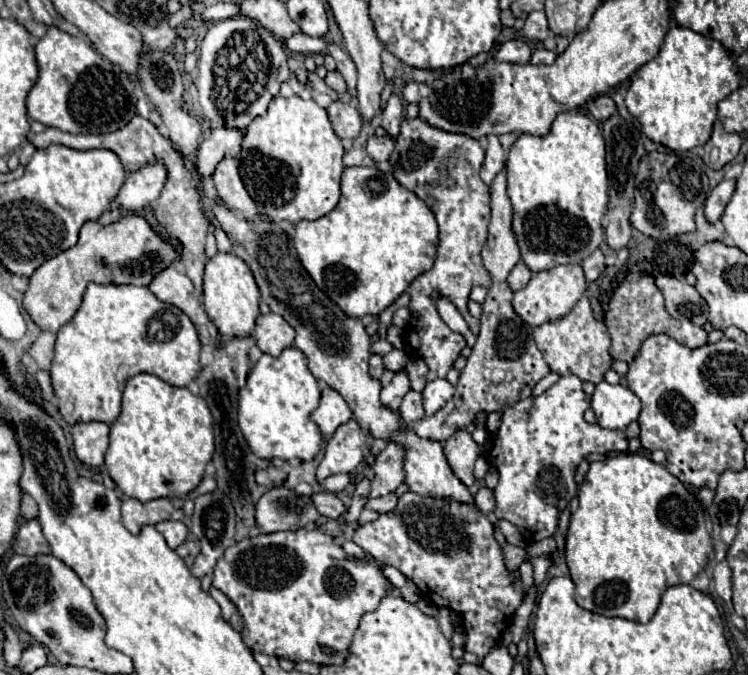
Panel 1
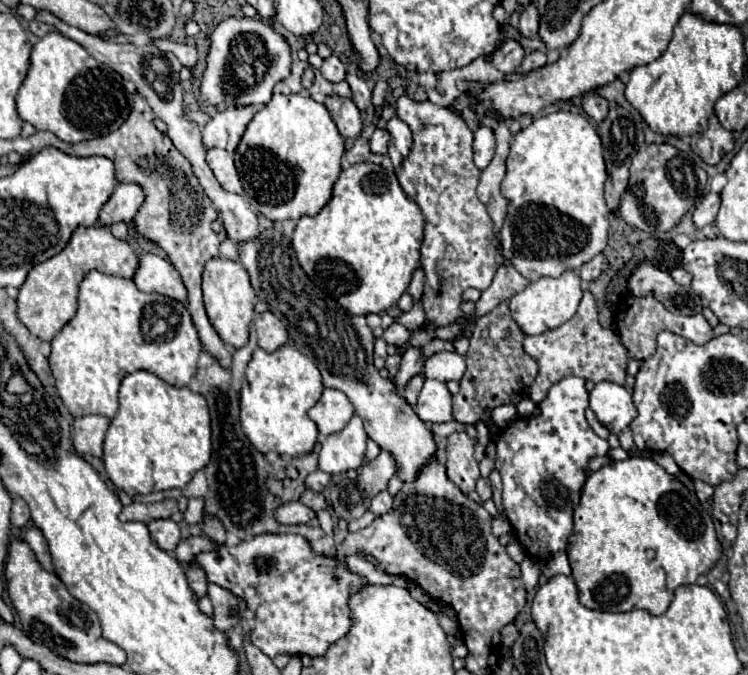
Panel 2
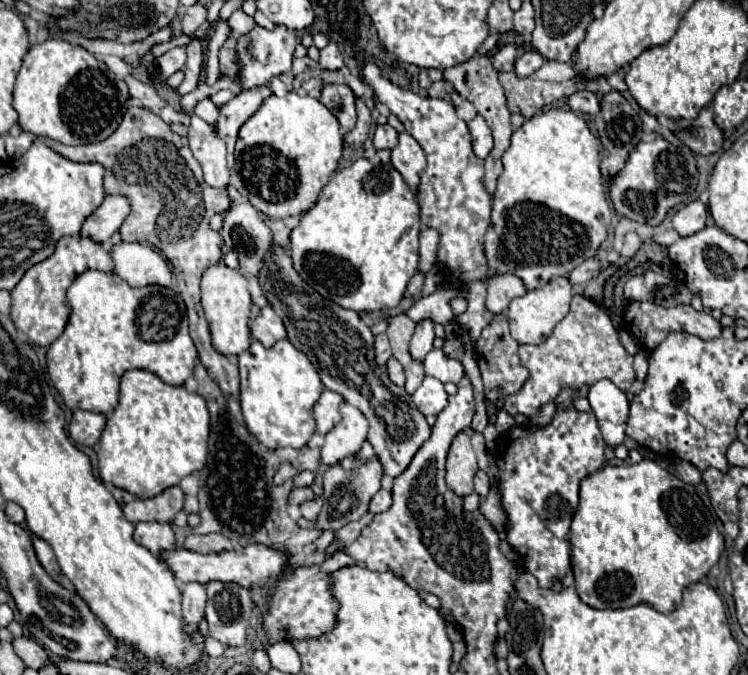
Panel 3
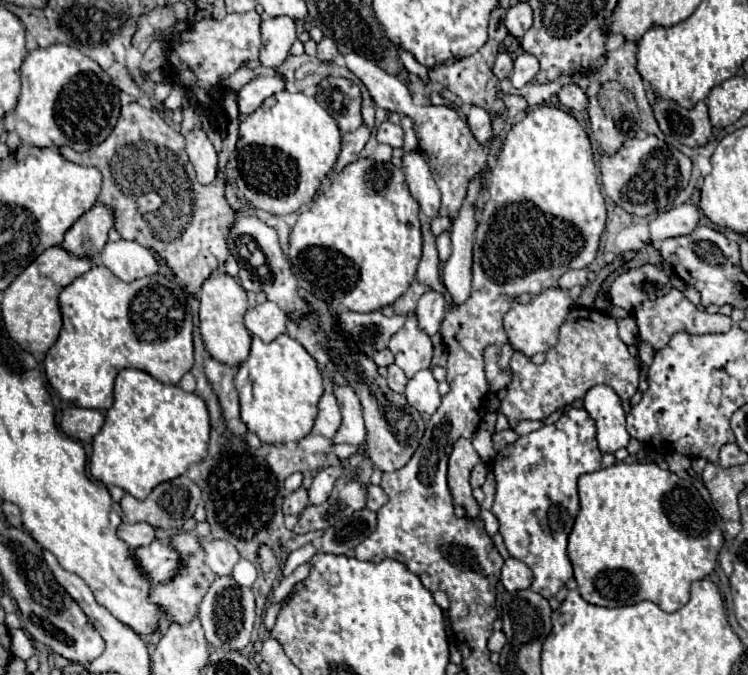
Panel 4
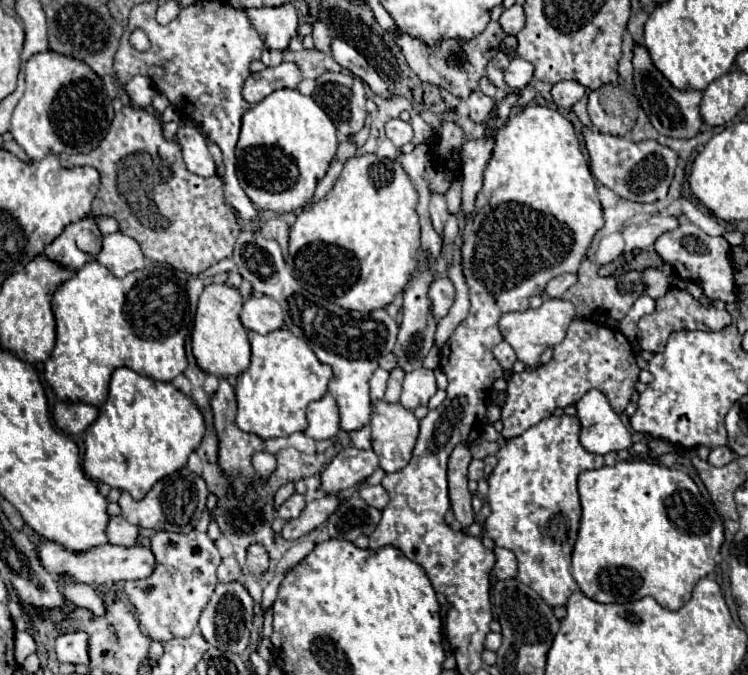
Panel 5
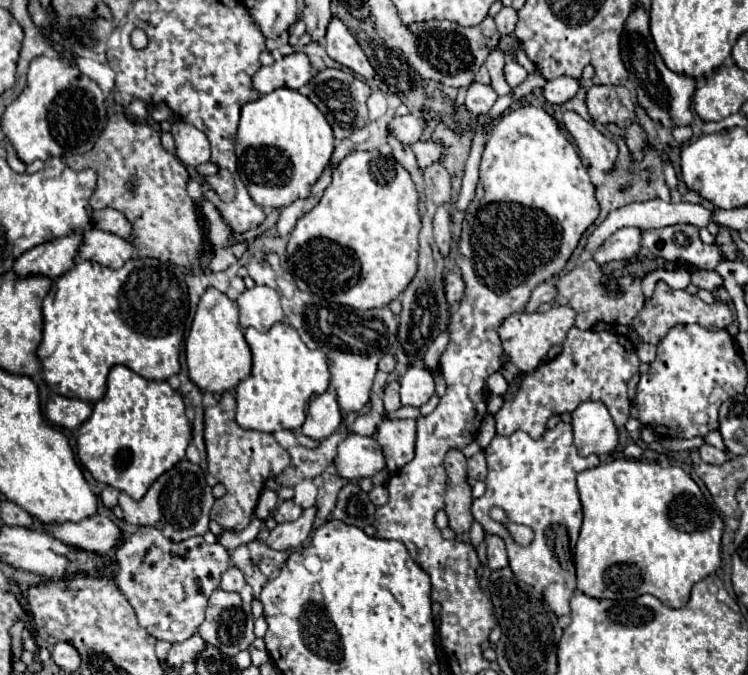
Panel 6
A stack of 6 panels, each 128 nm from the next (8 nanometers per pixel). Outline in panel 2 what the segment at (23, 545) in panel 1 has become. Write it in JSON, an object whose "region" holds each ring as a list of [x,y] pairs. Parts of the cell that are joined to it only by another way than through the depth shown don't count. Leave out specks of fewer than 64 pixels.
{"region":[[[30,526],[30,528],[24,530],[24,542],[36,552],[36,558],[40,560],[40,564],[44,564],[44,568],[48,568],[48,572],[52,572],[54,566],[52,566],[52,560],[50,560],[48,542],[46,542],[44,534],[36,526]]]}

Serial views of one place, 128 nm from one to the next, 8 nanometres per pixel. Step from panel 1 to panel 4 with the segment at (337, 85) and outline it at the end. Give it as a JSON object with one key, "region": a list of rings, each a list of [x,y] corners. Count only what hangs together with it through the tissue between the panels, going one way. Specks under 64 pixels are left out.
{"region":[[[324,36],[322,42],[318,44],[318,58],[320,58],[322,62],[334,62],[334,60],[338,60],[338,58],[340,58],[340,52],[338,52],[338,48],[336,48],[336,42]]]}

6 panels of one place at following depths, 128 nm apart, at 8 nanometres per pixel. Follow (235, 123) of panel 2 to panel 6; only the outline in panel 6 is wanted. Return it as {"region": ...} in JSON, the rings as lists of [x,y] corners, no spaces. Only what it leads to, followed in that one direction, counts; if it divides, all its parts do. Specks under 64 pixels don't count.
{"region":[[[298,52],[292,56],[284,56],[282,60],[270,66],[262,66],[252,76],[252,84],[260,94],[270,94],[272,90],[282,88],[282,86],[298,90],[310,78],[312,78],[312,66],[308,62],[308,56]]]}

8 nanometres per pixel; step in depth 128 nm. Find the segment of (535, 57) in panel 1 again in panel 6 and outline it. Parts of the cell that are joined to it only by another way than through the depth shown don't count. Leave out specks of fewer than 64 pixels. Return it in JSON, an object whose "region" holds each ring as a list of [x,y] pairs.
{"region":[[[512,60],[512,62],[508,62],[508,64],[504,66],[504,76],[506,76],[506,82],[508,82],[512,88],[516,88],[518,84],[522,84],[522,82],[528,78],[528,72],[526,72],[524,66],[520,66],[516,60]]]}

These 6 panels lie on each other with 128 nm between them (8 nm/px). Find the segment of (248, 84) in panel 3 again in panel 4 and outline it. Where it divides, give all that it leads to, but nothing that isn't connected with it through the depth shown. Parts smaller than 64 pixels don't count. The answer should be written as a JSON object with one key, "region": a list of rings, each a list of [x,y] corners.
{"region":[[[288,16],[268,18],[262,22],[262,44],[260,44],[260,64],[266,68],[278,68],[290,54],[296,42],[294,20]]]}

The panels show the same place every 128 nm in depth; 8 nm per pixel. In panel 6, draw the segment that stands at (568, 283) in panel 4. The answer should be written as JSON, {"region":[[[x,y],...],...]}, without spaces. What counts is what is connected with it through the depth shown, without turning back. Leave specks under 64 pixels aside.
{"region":[[[554,278],[554,280],[548,280],[548,282],[542,282],[540,286],[534,288],[534,292],[532,292],[532,296],[530,296],[530,302],[528,302],[528,306],[526,306],[526,312],[534,312],[534,310],[536,310],[540,304],[544,304],[544,302],[554,304],[556,294],[558,294],[556,278]]]}

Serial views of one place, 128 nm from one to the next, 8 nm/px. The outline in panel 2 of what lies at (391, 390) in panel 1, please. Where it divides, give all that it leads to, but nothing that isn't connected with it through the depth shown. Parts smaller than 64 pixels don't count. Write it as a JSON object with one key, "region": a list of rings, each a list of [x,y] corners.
{"region":[[[410,348],[402,354],[402,362],[400,362],[400,368],[396,372],[396,376],[392,378],[394,386],[396,386],[396,392],[402,392],[404,386],[422,372],[422,356],[420,356],[420,350],[418,348]]]}

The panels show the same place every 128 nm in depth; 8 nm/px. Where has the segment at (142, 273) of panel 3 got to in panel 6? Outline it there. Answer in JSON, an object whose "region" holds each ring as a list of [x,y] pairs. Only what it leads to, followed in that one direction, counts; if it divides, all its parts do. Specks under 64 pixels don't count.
{"region":[[[92,228],[84,232],[84,244],[80,248],[78,260],[92,260],[106,268],[118,270],[132,258],[132,252],[134,252],[134,246],[128,240],[116,234]]]}

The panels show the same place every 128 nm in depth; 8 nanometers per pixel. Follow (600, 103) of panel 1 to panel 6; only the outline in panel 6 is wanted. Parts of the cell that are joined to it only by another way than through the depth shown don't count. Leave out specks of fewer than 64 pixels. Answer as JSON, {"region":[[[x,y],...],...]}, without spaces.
{"region":[[[560,76],[556,80],[546,82],[544,86],[544,98],[550,104],[564,104],[570,98],[576,96],[576,92],[582,86],[582,78],[568,78],[568,76]]]}

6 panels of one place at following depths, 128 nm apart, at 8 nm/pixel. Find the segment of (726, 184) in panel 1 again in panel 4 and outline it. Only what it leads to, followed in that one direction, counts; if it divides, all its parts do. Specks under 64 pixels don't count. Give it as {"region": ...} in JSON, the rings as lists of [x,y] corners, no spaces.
{"region":[[[694,204],[676,206],[650,222],[652,242],[674,238],[674,236],[688,236],[696,230],[698,224],[700,224],[698,206],[694,206]]]}

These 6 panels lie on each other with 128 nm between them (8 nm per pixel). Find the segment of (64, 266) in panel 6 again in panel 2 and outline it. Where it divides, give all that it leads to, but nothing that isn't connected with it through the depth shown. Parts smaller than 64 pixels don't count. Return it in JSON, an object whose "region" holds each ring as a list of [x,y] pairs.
{"region":[[[118,184],[110,196],[110,200],[100,210],[100,222],[112,224],[112,222],[126,222],[136,216],[144,202],[146,194],[140,184]]]}

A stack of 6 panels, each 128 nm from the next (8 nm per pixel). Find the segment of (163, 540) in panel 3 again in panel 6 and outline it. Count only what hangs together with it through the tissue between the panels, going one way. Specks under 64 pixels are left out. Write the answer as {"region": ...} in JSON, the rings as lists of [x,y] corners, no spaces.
{"region":[[[92,516],[80,524],[60,524],[54,526],[52,534],[62,540],[64,544],[98,552],[98,554],[108,554],[116,550],[122,542],[122,530],[118,524],[108,518],[108,516]]]}

